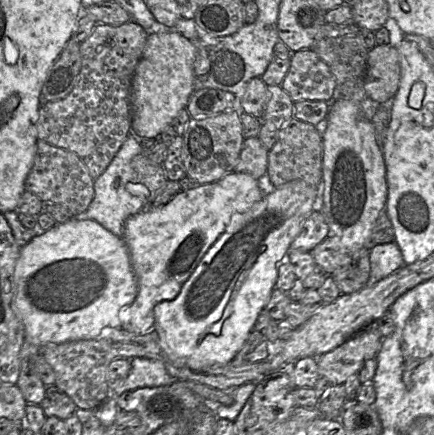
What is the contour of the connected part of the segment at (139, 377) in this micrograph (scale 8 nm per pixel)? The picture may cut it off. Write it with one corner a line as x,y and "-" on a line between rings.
147,358
131,359
131,370
118,387
110,390
107,399
117,399
122,393
143,387
159,387
173,383
175,379
165,369
163,362

